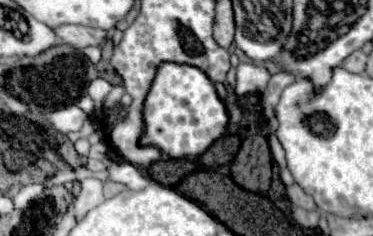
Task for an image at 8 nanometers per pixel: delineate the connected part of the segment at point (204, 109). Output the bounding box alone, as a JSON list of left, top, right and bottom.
[140,63,230,159]

